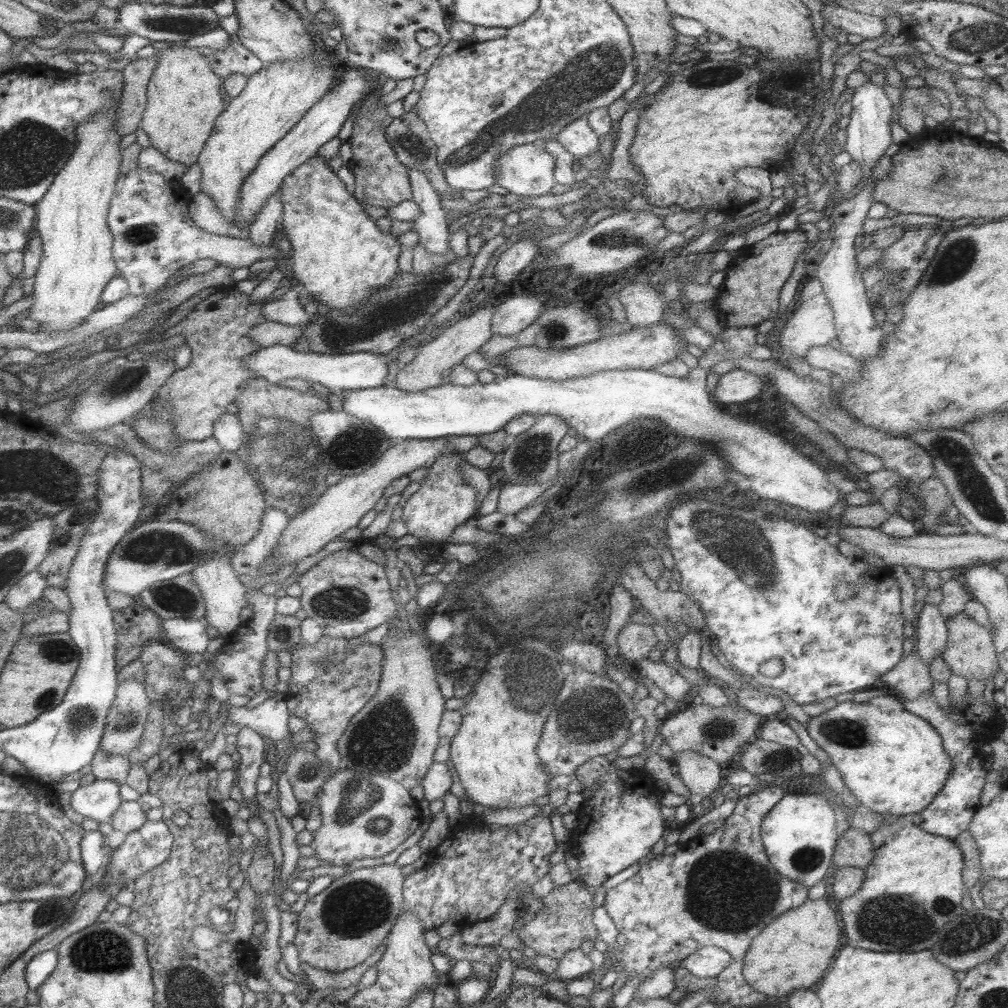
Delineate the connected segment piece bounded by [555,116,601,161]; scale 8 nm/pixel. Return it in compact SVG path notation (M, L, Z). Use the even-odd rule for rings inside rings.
M584 117L577 118L566 125L555 138L568 152L571 152L579 161L589 154L596 152L600 146L601 140L592 127L588 119Z

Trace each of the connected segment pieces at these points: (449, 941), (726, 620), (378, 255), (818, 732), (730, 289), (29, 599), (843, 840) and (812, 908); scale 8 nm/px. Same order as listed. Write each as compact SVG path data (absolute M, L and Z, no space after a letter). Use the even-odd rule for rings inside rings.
M460 933L441 938L437 946L442 954L450 956L452 962L457 960L482 961L489 964L488 966L497 967L501 961L498 952L492 946L483 947L464 944Z
M689 497L686 502L678 503L672 508L669 514L666 514L666 537L663 539L673 554L681 576L680 591L684 591L691 596L700 606L703 616L706 619L705 626L710 630L710 636L718 639L720 650L725 654L728 662L742 674L749 674L758 684L762 686L772 687L779 692L782 690L792 698L792 700L800 705L816 702L816 700L824 700L824 698L835 698L839 694L852 692L852 690L869 690L869 687L880 679L881 676L888 674L902 659L904 652L903 630L905 616L902 612L900 602L900 588L896 579L892 577L890 566L874 567L868 561L862 558L847 558L838 551L838 547L830 545L824 537L820 537L812 533L810 528L800 526L800 524L792 524L790 520L768 520L768 518L760 518L754 512L748 510L740 510L728 505L729 501L723 504L711 502L704 499ZM848 584L854 586L854 594L848 596L847 601L840 600L836 597L836 586ZM771 658L780 658L784 669L778 676L770 678L770 676L760 673L760 665Z
M317 154L314 158L307 160L304 164L301 164L292 174L289 174L279 188L280 197L282 197L282 203L284 203L284 216L282 218L281 227L284 229L286 237L290 239L292 243L291 258L294 261L294 277L298 279L298 283L304 285L309 293L314 293L314 299L324 302L328 307L334 307L335 309L353 309L362 303L372 294L374 291L382 290L382 288L388 288L390 282L394 282L394 278L401 273L400 264L398 264L398 258L400 258L400 252L402 252L398 237L394 238L391 232L382 232L373 222L373 220L365 213L364 205L360 205L360 202L346 189L346 185L338 179L336 172L332 171L323 156Z
M894 693L871 702L842 702L831 710L812 716L807 727L810 737L822 748L834 767L840 771L845 785L864 808L886 816L914 816L934 800L954 768L946 755L943 738L925 719L910 713Z
M798 230L794 232L778 232L754 244L752 247L741 250L741 254L733 259L726 268L726 278L715 301L715 311L724 327L750 327L754 330L761 322L779 316L778 298L780 292L794 270L796 259L808 247L807 241L806 234Z
M34 569L10 587L4 601L12 610L23 612L33 602L43 598L42 592L46 586L46 578Z
M851 827L844 835L839 836L833 854L833 863L837 869L844 866L866 869L874 858L875 848L870 834Z
M826 896L820 900L808 899L798 908L788 910L786 914L780 914L770 926L762 930L762 934L758 934L758 938L754 938L745 956L743 976L752 988L763 992L768 997L788 996L794 989L810 988L814 982L818 982L828 970L830 960L838 948L840 948L840 926L834 911L834 903L828 904Z

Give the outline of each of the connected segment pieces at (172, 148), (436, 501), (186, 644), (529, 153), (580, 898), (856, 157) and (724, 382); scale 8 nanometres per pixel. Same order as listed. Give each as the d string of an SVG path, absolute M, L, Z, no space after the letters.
M183 42L166 49L156 49L155 59L157 65L147 84L147 105L139 127L147 133L155 149L160 150L170 160L181 162L188 168L197 162L199 154L203 151L214 128L216 119L227 108L220 95L220 86L222 86L223 80L214 74L205 54L202 54L198 47L189 48Z
M466 453L444 454L438 456L431 465L428 475L424 477L420 489L408 500L402 503L403 517L408 533L421 538L423 543L431 540L435 546L443 540L449 540L457 526L462 526L473 519L477 505L478 493L462 480L461 464L466 461Z
M167 618L162 621L163 634L166 641L174 648L190 652L206 653L210 636L206 630L207 622L204 619Z
M545 141L516 145L498 158L494 169L495 183L518 196L544 195L556 184L554 167L554 157L546 152Z
M576 879L551 890L546 897L541 897L543 908L539 913L519 930L524 946L559 961L569 950L578 949L586 938L596 940L598 929L593 923L594 897L594 890Z
M870 80L864 81L854 89L850 104L852 104L852 111L849 125L845 129L847 141L843 150L847 151L854 161L858 161L863 166L863 176L869 179L872 167L884 155L888 146L892 144L890 125L893 116L893 104L888 99L883 86Z
M737 368L720 376L712 394L718 404L740 404L752 400L762 386L764 382L757 374Z

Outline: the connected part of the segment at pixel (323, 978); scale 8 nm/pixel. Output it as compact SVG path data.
M376 949L373 955L364 960L362 964L358 964L358 966L350 968L345 972L332 972L318 969L303 961L302 964L300 964L300 970L310 979L314 990L328 990L334 992L341 988L350 988L350 986L360 984L362 975L370 967L377 965L379 962L382 955L381 950L382 949Z

